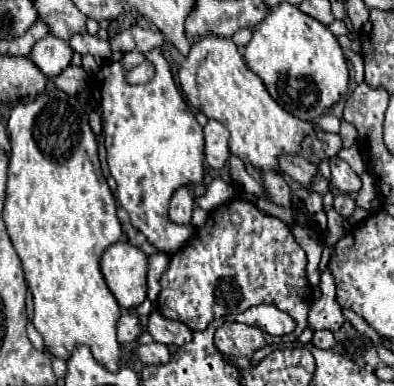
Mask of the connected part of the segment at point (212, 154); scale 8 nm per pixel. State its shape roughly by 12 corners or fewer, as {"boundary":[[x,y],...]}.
{"boundary":[[209,121],[205,133],[205,163],[221,169],[229,159],[229,131]]}

